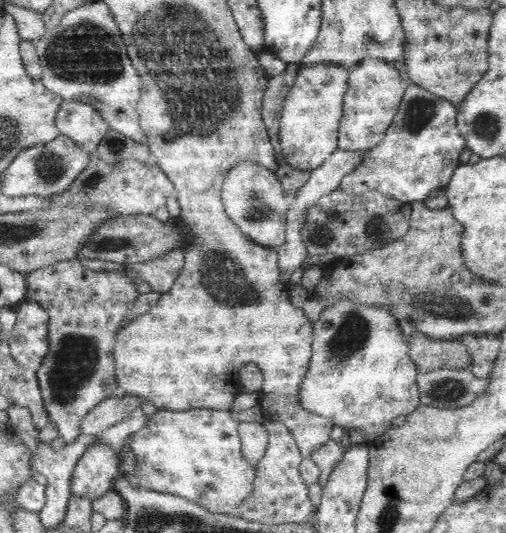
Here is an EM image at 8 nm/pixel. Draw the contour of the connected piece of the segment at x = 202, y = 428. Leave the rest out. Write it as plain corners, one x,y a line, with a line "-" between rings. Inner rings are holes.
214,409
157,410
145,427
131,435
129,449
135,452
136,468
128,475
130,482
158,493
181,496
189,502
200,504
212,513
232,515
252,493
256,469
244,460
239,422
230,411

